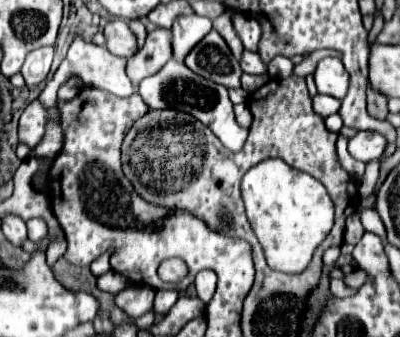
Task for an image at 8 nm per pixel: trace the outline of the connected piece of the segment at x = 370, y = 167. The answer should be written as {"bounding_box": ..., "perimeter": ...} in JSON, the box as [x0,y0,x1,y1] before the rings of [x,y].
{"bounding_box":[359,160,379,198],"perimeter":[[[379,160],[367,164],[367,170],[365,170],[363,178],[359,180],[359,194],[361,194],[363,198],[371,196],[371,194],[375,192],[377,180],[379,180]]]}

